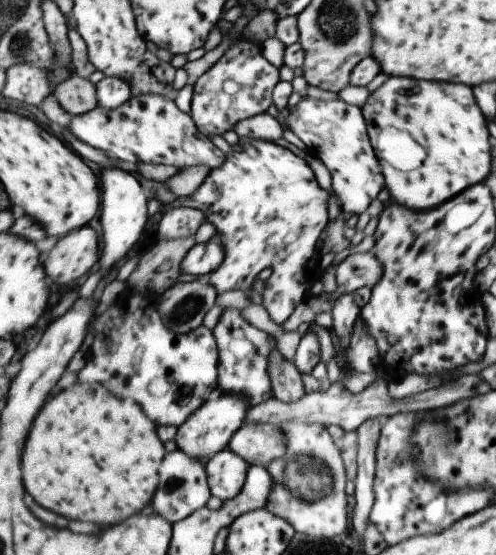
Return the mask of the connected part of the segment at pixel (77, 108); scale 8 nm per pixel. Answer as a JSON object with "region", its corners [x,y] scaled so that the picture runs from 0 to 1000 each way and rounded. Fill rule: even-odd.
{"region":[[[153,132],[115,153],[111,173],[123,191],[147,209],[177,204],[200,191],[196,151]]]}

